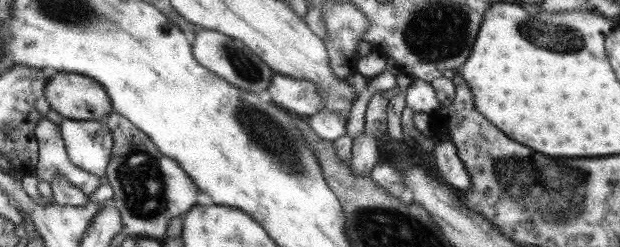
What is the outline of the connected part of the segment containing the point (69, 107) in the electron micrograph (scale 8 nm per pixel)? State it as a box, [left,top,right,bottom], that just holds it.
[43,73,112,121]

